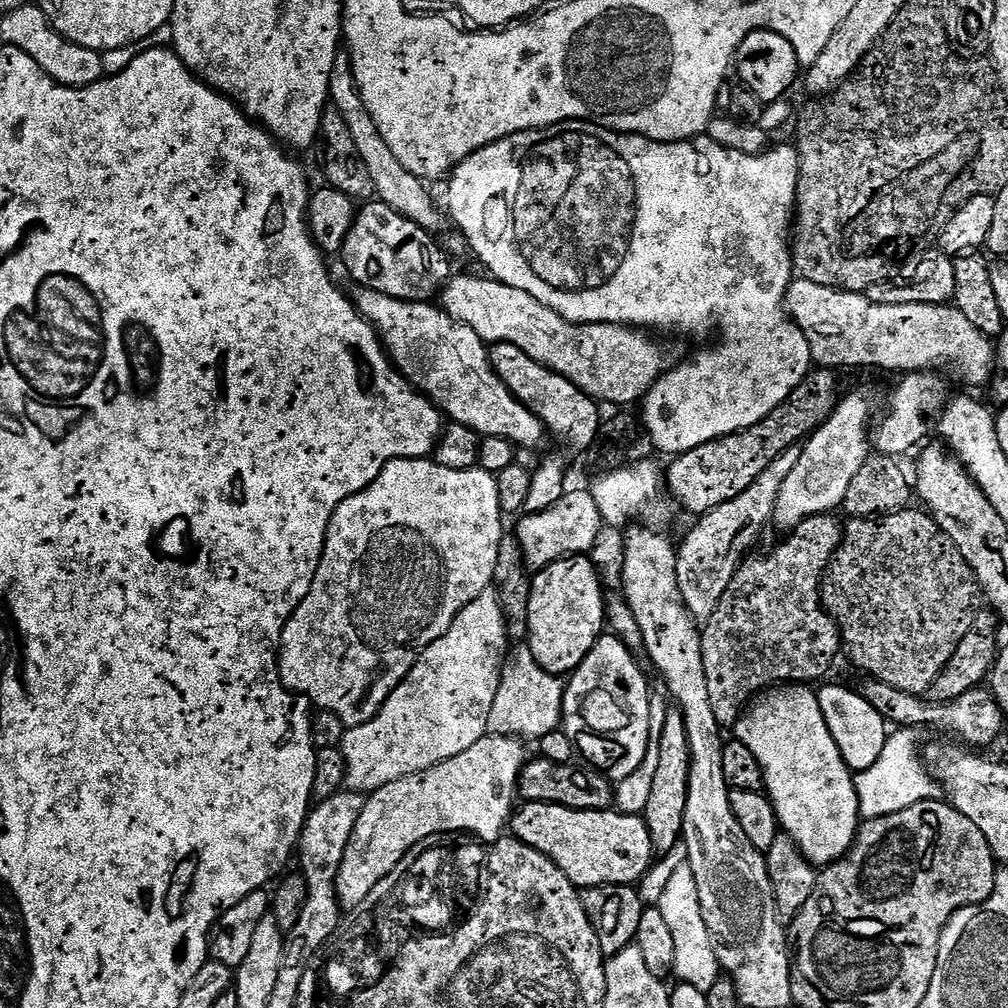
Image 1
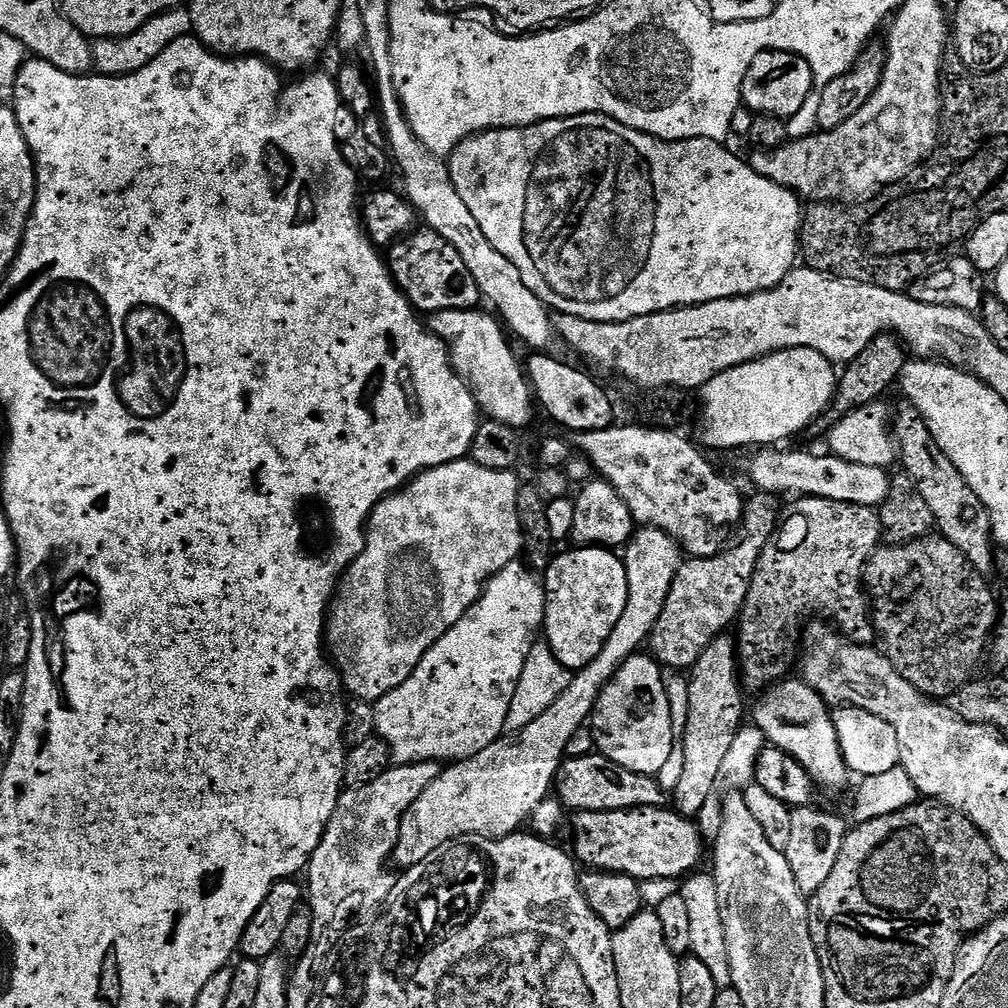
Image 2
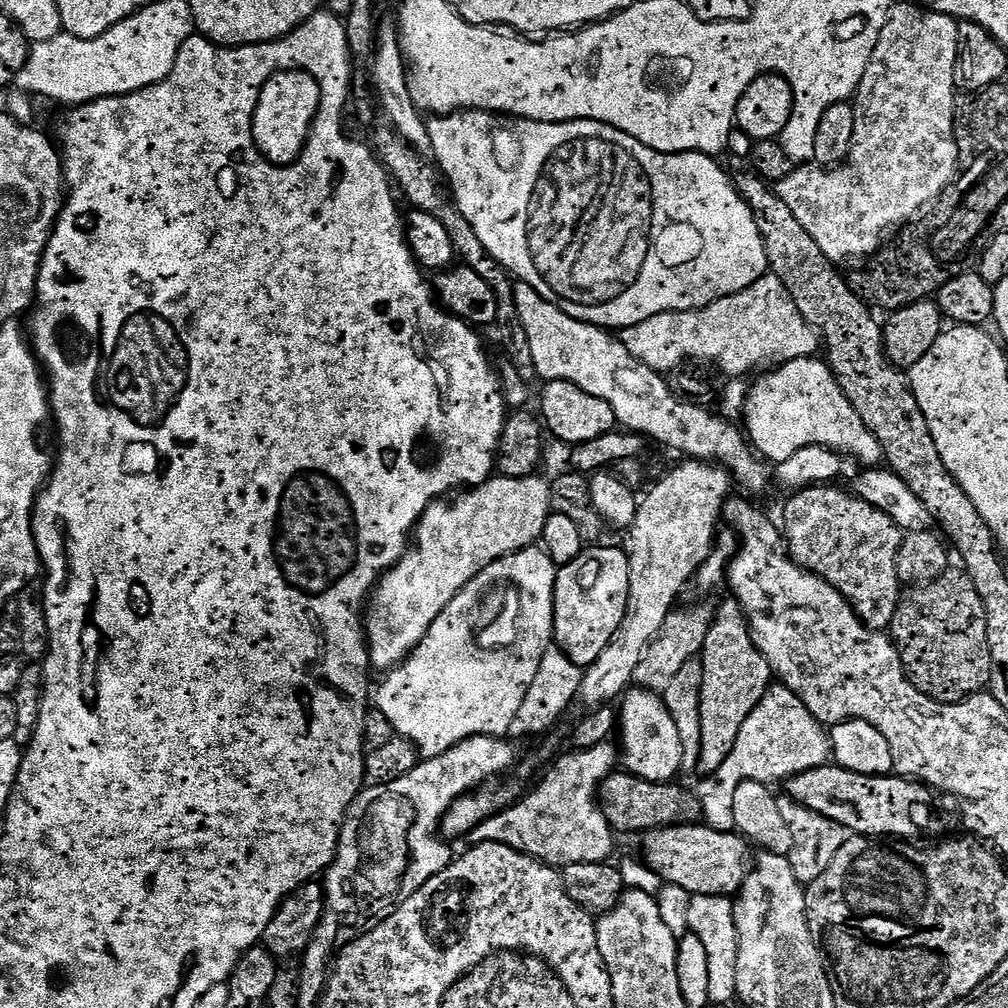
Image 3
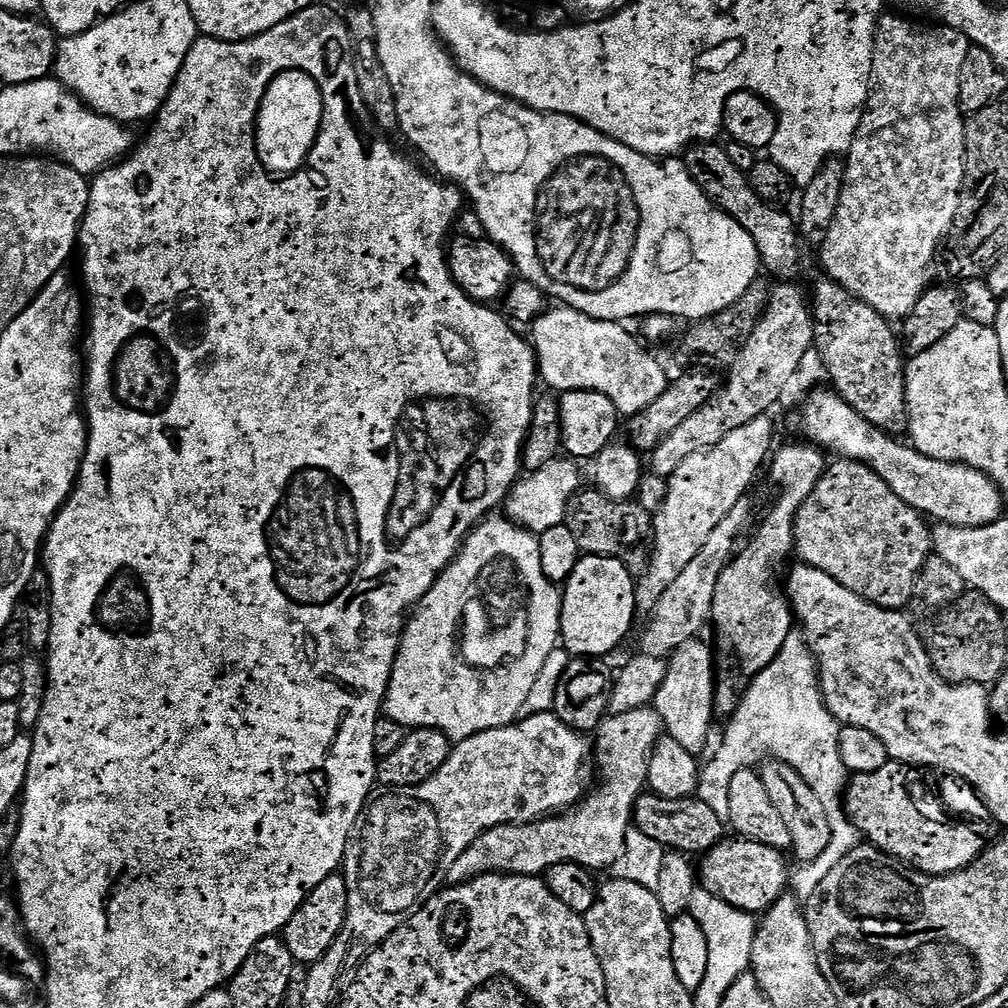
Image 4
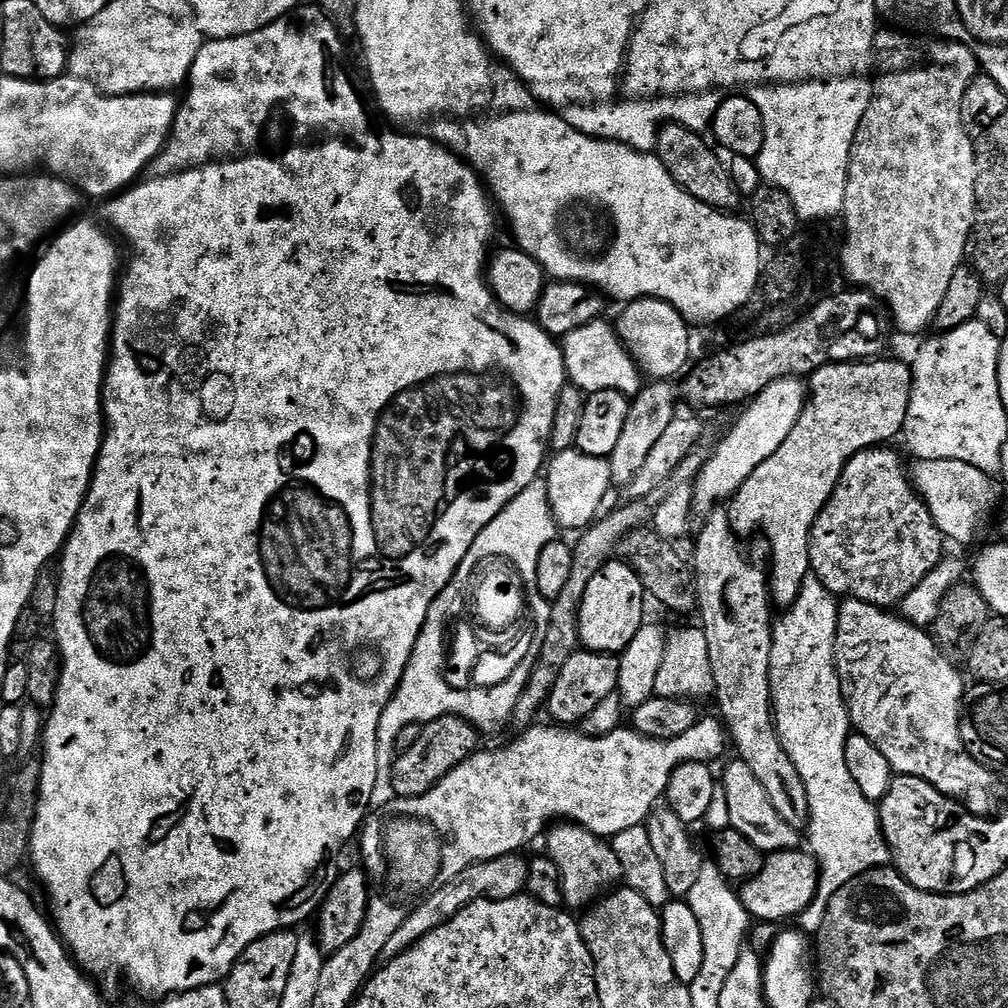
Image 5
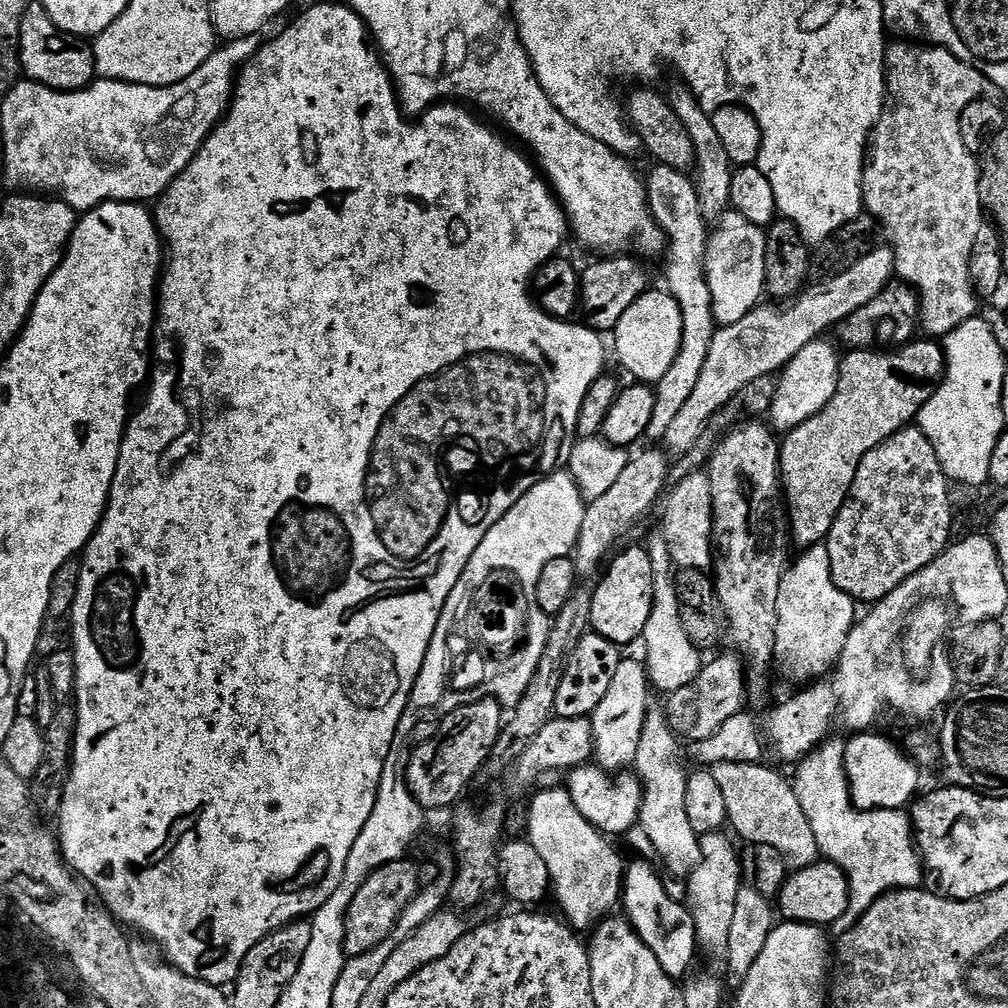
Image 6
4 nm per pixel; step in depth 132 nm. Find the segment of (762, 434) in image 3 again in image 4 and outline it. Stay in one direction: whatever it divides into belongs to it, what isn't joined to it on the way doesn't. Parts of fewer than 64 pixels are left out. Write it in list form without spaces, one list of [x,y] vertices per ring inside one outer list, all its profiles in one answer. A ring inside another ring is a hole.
[[[835,391],[816,392],[804,404],[804,409],[800,412],[800,428],[804,431],[803,439],[816,445],[821,450],[827,450],[837,457],[845,460],[857,460],[860,464],[865,464],[867,468],[872,468],[906,502],[915,512],[931,518],[933,521],[942,524],[953,524],[963,528],[977,528],[994,523],[1005,515],[1004,500],[1000,487],[992,481],[986,474],[974,470],[965,464],[951,464],[945,460],[935,460],[926,454],[922,454],[911,443],[899,444],[895,435],[884,432],[881,428],[874,427],[868,420],[864,420],[849,406],[844,399]]]

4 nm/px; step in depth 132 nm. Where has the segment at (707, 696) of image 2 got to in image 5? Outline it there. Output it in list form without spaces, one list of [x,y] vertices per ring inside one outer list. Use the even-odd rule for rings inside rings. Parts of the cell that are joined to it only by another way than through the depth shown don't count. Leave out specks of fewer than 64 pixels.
[[[869,358],[846,364],[827,364],[812,373],[806,384],[806,403],[794,430],[790,430],[786,442],[742,482],[727,509],[732,529],[737,536],[747,538],[755,532],[761,532],[772,543],[772,568],[770,567],[770,587],[775,607],[786,610],[796,601],[806,578],[812,572],[810,562],[810,538],[812,527],[822,514],[826,502],[834,494],[842,478],[842,470],[859,452],[867,448],[887,445],[904,431],[906,414],[910,406],[912,393],[912,369],[900,360]]]

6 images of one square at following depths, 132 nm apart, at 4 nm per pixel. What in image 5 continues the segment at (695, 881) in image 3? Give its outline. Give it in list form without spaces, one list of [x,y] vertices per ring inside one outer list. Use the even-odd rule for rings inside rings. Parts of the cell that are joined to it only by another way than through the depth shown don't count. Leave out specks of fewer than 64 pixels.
[[[793,850],[791,852],[774,852],[765,859],[762,870],[758,870],[743,881],[739,889],[740,901],[746,906],[748,915],[756,922],[781,922],[799,917],[810,906],[810,902],[816,897],[816,887],[820,885],[820,866],[816,863],[816,857],[808,850]]]

